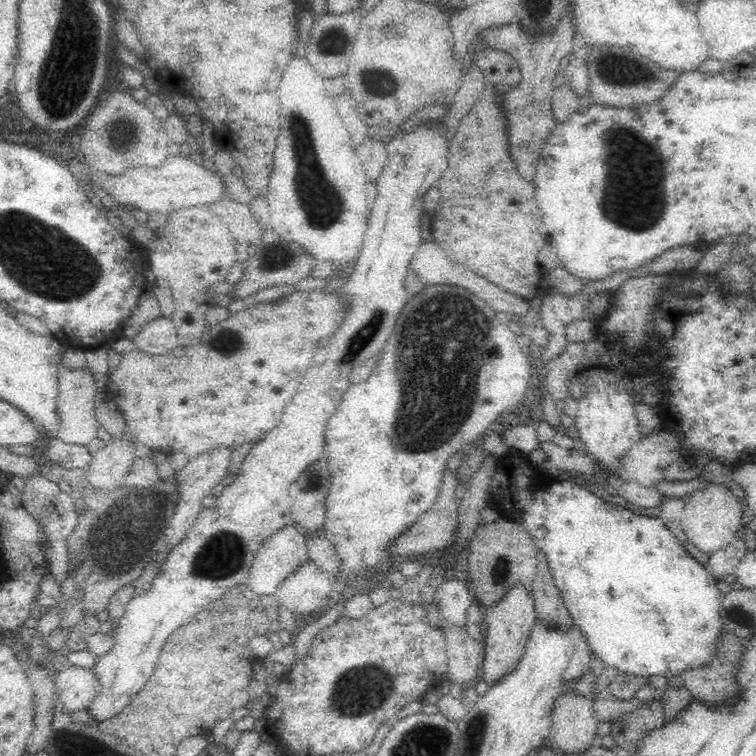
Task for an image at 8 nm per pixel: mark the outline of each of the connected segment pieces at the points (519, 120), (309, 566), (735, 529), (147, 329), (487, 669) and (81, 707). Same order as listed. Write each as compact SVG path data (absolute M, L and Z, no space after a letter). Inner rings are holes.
M568 2L563 10L562 22L558 24L558 28L541 35L524 33L524 30L515 20L512 24L500 26L497 29L478 31L475 37L478 44L483 46L484 49L506 52L517 59L519 64L521 81L517 85L506 86L501 107L505 110L507 118L509 151L520 176L526 182L534 180L540 154L542 154L547 138L555 127L554 118L552 118L552 112L550 112L550 104L551 96L561 81L560 62L568 52L573 52L576 47L574 26L570 14L572 14L572 11L570 11Z
M314 562L302 564L276 586L279 602L295 615L317 612L335 594L335 584Z
M706 483L703 489L689 496L682 515L682 530L688 543L708 556L729 547L739 537L747 520L743 504L724 485Z
M168 312L147 322L132 339L136 350L151 355L164 355L179 345L177 330Z
M519 582L514 584L502 600L488 608L486 614L487 631L485 655L482 660L482 680L489 686L493 685L502 676L512 672L522 658L531 628L537 622L535 615L535 600L530 590Z
M66 666L57 672L54 681L62 705L71 714L88 711L101 691L101 684L92 669L81 666Z

